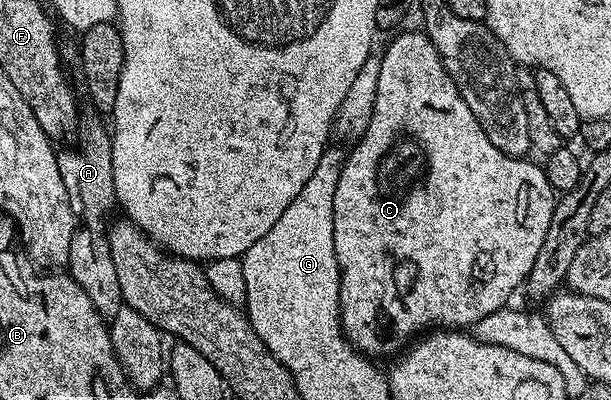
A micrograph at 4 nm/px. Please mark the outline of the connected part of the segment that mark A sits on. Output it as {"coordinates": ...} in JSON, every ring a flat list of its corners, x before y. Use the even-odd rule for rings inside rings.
{"coordinates":[[91,123,85,131,85,142,79,149,65,149,57,153,59,175,63,175,63,187,67,187,67,199,71,203,71,211,77,216,77,226,71,235,71,251,69,252,67,272,70,277,75,279,75,283,79,283,79,287,83,287,83,291,87,291,87,299,91,299,91,303,95,303,95,311,99,311,99,315,106,319,112,319,123,308,119,274,115,272,115,259,111,259,107,220,105,221,105,216,112,209,115,209,117,195,113,182,112,146,113,142,108,128]]}

